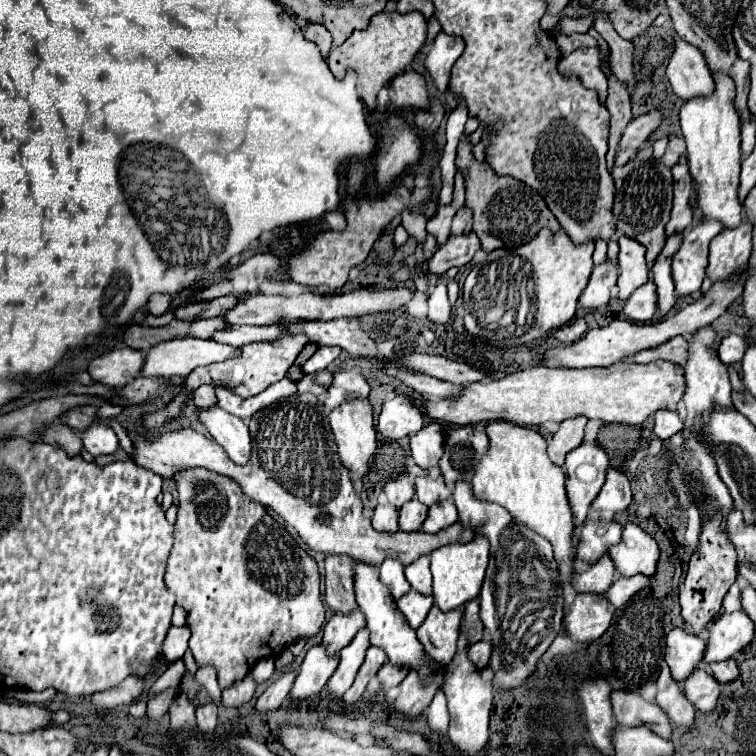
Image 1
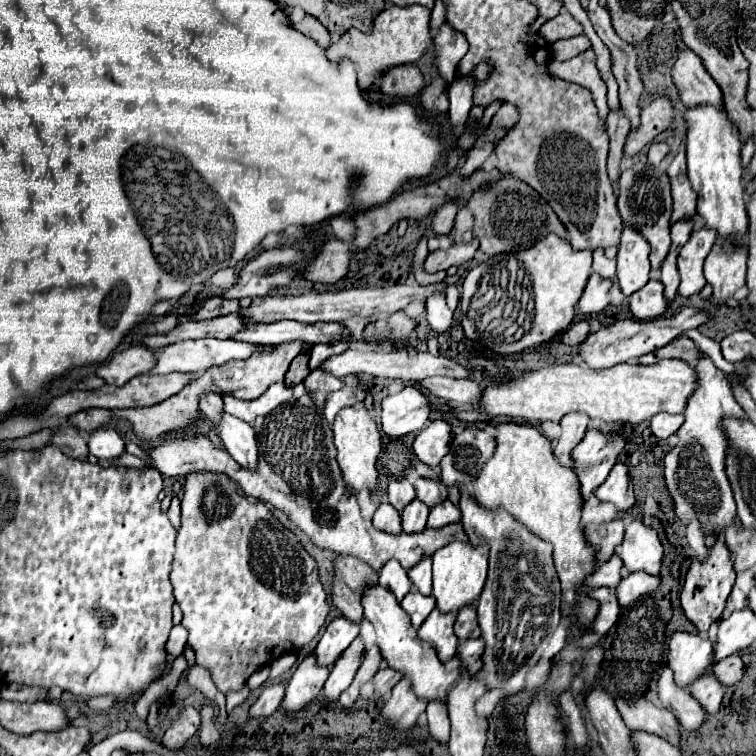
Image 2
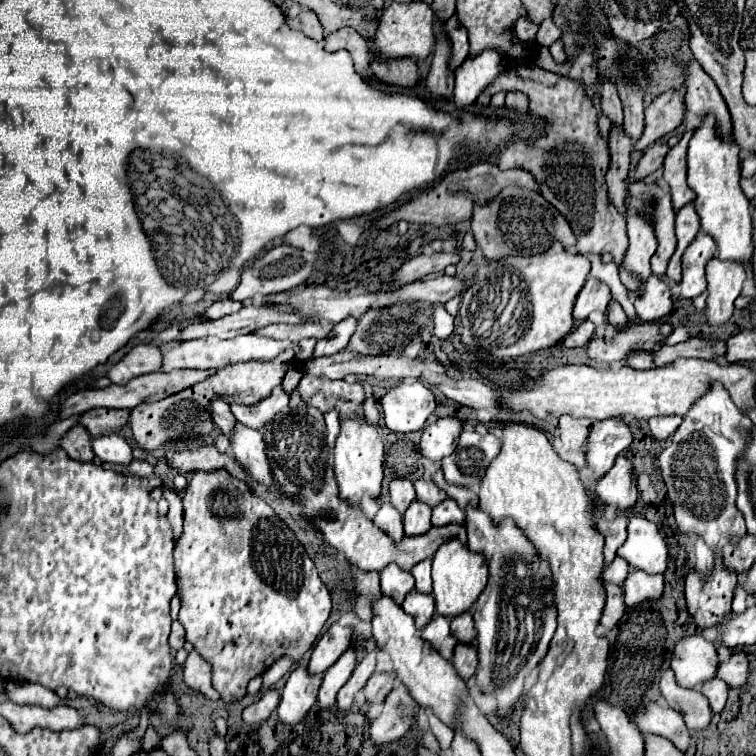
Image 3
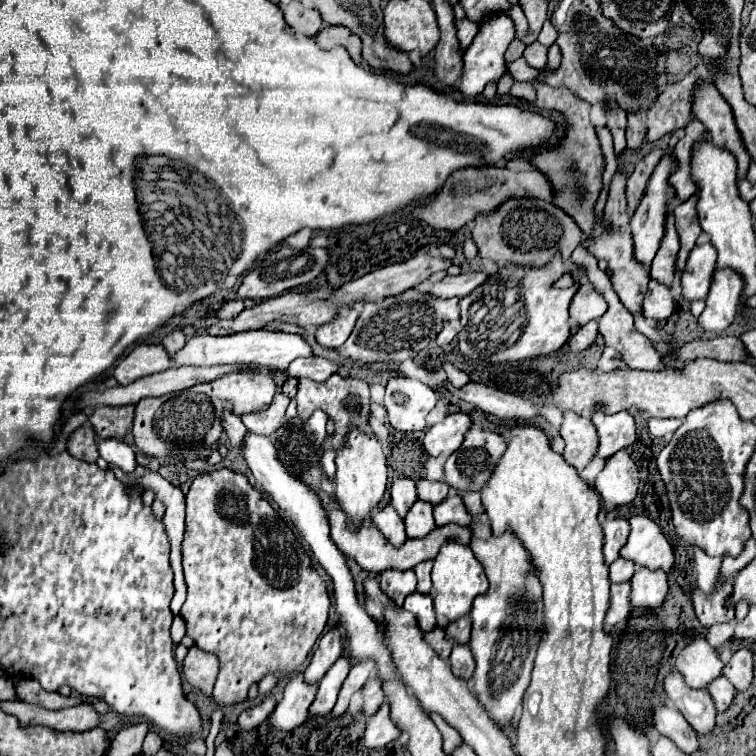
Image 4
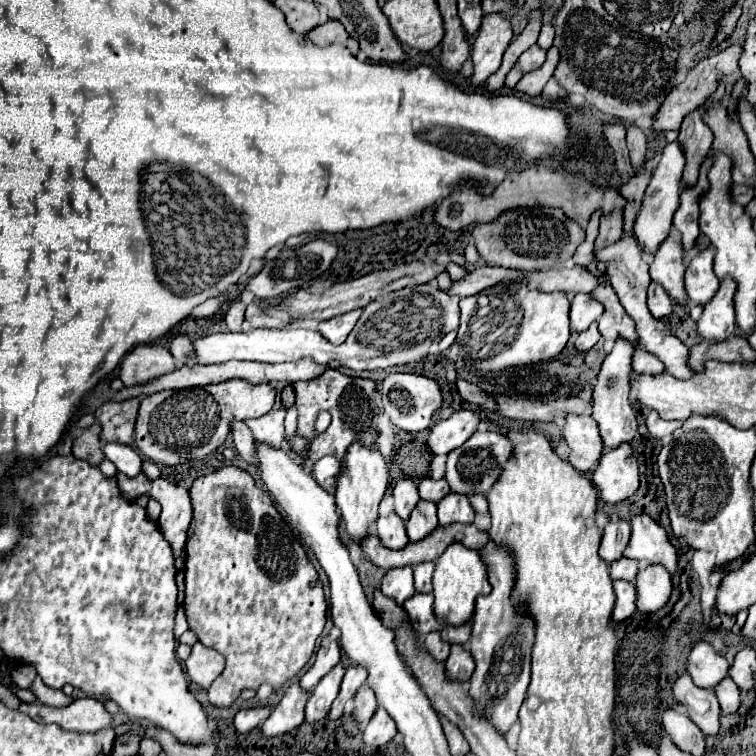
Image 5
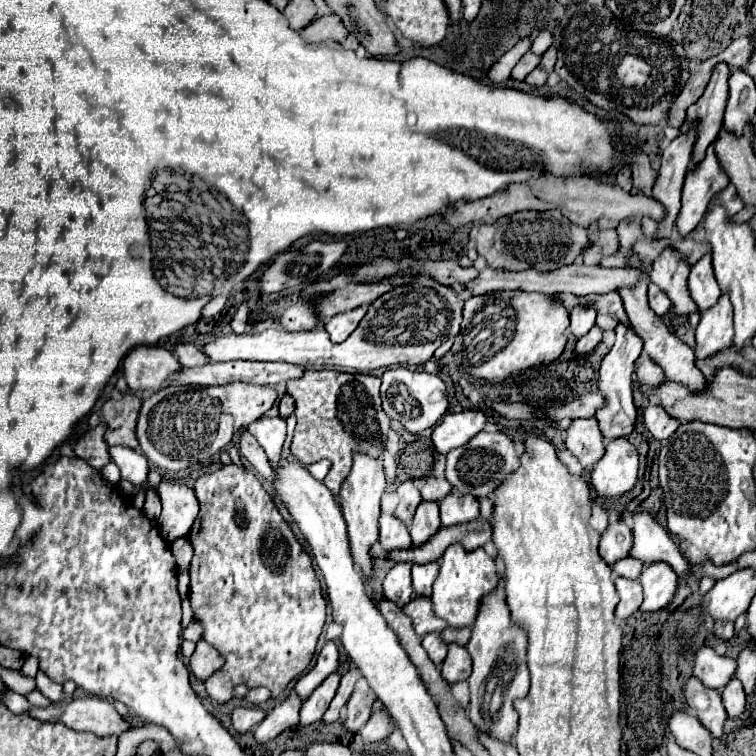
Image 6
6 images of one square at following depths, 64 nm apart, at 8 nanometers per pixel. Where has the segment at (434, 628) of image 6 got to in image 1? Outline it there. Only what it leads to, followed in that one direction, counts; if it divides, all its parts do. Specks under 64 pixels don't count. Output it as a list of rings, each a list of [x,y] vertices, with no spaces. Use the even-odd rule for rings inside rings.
[[[410,590],[396,604],[402,610],[402,614],[408,618],[408,624],[412,628],[418,628],[424,622],[424,618],[428,616],[428,610],[434,606],[434,598]]]

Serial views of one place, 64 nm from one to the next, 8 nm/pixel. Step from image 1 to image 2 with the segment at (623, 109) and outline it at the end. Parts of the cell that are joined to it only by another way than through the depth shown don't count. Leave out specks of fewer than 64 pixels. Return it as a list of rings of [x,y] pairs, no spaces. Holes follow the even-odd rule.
[[[622,110],[610,112],[610,116],[606,120],[606,132],[608,132],[608,138],[610,138],[608,178],[612,180],[614,188],[618,188],[618,178],[620,178],[620,172],[622,172],[622,160],[624,160],[624,146],[626,146],[628,134],[630,134],[630,122],[622,114]]]

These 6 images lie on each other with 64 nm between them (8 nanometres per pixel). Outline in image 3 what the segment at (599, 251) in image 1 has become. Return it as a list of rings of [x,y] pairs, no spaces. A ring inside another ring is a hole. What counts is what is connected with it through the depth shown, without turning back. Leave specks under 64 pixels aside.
[[[598,254],[589,255],[591,261],[590,275],[608,285],[611,293],[617,295],[617,301],[621,304],[630,321],[637,318],[634,308],[634,300],[628,296],[627,289],[622,285],[617,266],[614,262],[604,264],[602,256]]]

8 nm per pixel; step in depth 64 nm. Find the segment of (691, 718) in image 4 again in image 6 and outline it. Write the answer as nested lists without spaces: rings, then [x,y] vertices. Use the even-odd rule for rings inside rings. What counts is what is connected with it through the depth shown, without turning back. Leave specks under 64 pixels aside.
[[[692,676],[684,684],[684,696],[688,700],[690,712],[700,718],[700,722],[712,732],[714,738],[722,738],[728,714],[724,714],[720,692],[712,688],[704,688],[704,684]]]

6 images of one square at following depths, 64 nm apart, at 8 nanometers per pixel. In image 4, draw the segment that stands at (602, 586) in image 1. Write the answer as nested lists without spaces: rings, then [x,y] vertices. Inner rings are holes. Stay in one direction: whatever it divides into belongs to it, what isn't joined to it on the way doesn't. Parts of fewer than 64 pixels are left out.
[[[618,558],[610,564],[610,582],[628,582],[634,574],[636,564],[628,562],[626,558]]]

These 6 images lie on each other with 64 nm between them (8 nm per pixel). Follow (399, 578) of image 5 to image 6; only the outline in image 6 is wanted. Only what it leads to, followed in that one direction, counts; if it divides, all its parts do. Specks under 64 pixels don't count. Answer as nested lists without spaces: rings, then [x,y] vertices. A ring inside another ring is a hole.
[[[398,562],[384,578],[384,596],[396,606],[406,606],[414,598],[412,582],[410,582],[410,566],[408,562]]]

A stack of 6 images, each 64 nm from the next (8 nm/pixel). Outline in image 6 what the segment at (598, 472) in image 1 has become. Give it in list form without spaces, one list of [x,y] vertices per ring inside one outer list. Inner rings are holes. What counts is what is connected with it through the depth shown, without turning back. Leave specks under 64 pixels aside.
[[[622,322],[616,326],[616,344],[612,346],[612,350],[602,360],[600,382],[598,382],[600,392],[606,396],[606,406],[596,412],[596,418],[600,422],[600,430],[606,438],[628,436],[634,430],[636,406],[632,400],[632,374],[636,372],[636,360],[640,358],[642,346],[644,346],[644,342],[632,326],[626,326]]]

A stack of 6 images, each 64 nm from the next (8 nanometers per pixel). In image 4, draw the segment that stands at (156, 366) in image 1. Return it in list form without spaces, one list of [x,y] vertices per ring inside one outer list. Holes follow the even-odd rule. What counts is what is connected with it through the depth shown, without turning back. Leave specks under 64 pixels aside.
[[[246,330],[244,334],[211,336],[202,334],[189,339],[186,345],[176,353],[176,366],[214,366],[214,364],[254,364],[254,366],[270,366],[276,370],[284,370],[298,356],[314,356],[312,346],[302,334],[274,332],[274,330]]]

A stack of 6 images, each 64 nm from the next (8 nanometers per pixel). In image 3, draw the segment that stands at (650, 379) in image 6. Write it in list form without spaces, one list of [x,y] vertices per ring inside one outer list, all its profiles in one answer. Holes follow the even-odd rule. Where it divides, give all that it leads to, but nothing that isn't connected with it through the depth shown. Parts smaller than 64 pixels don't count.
[[[612,300],[610,306],[608,306],[608,324],[610,324],[612,328],[616,328],[616,330],[622,330],[628,322],[630,322],[630,320],[628,320],[624,308],[622,308],[618,302]],[[636,350],[636,354],[630,354],[626,358],[626,364],[630,368],[638,368],[638,370],[650,370],[652,368],[652,352],[654,350]]]

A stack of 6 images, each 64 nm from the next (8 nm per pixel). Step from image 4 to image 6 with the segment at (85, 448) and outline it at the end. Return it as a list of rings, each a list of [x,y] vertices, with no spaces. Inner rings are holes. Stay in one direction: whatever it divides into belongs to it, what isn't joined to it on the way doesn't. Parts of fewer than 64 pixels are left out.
[[[100,422],[96,428],[82,434],[74,448],[76,456],[86,460],[96,470],[102,470],[110,462],[108,444],[104,442],[104,432],[106,432],[106,426],[104,426],[104,422]]]

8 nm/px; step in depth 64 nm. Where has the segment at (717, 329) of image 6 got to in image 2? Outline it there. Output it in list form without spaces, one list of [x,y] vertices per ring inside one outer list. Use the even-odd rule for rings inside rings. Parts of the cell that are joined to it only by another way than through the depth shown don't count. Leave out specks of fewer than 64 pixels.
[[[718,240],[704,262],[704,276],[712,286],[714,302],[728,302],[734,298],[734,292],[746,284],[746,260],[748,246],[738,250],[724,252],[722,242]]]

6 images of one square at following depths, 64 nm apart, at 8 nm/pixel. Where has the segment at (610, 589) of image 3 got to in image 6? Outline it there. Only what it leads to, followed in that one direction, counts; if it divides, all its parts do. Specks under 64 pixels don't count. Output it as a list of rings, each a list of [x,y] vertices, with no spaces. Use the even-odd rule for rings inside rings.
[[[616,578],[616,590],[620,596],[620,602],[616,606],[616,616],[618,618],[628,618],[638,612],[640,602],[642,602],[642,586],[638,580],[628,580],[628,578]]]

